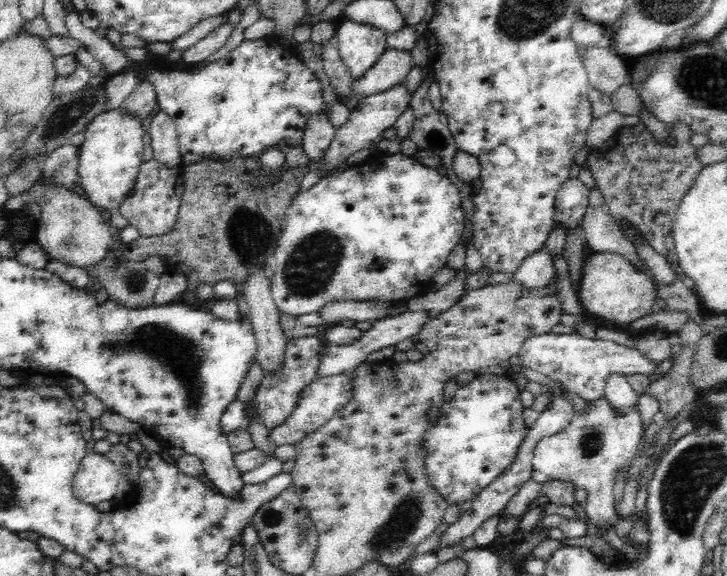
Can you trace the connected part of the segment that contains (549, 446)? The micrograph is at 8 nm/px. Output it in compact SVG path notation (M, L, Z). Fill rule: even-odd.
M606 397L591 401L591 405L583 411L575 411L572 420L556 435L545 437L540 440L533 453L532 467L534 471L541 472L548 477L548 481L558 480L571 482L574 488L584 488L588 492L584 502L587 518L592 520L596 526L615 526L619 515L614 508L614 485L619 473L624 466L635 456L641 439L643 438L644 427L642 427L642 415L638 409L632 409L625 415L618 415L616 409L610 405Z

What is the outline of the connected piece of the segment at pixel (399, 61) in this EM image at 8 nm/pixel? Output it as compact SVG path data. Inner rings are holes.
M387 48L376 64L355 80L353 93L362 98L386 92L403 83L412 67L410 51Z

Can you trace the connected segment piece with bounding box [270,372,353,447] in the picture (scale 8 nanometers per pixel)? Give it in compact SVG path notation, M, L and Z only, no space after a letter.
M353 372L342 374L334 374L334 376L324 376L318 380L312 381L302 392L298 399L296 408L286 420L277 426L270 429L270 442L276 447L283 445L296 445L314 432L317 428L323 427L328 420L334 416L348 401L352 398Z

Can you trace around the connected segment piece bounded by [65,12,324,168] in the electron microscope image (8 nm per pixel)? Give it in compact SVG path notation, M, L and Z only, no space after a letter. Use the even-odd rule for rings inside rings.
M67 12L65 21L70 37L84 45L109 71L109 76L128 69L138 69L141 78L152 81L160 107L172 117L176 125L182 168L202 158L232 160L238 156L254 157L258 152L280 142L288 146L302 144L304 124L312 114L324 111L322 87L320 80L314 75L315 72L306 66L296 50L284 47L274 34L254 41L244 40L230 52L229 57L224 56L215 62L193 66L183 71L165 72L130 59L116 49L106 37L100 38L95 34L95 30L86 28L79 13Z

